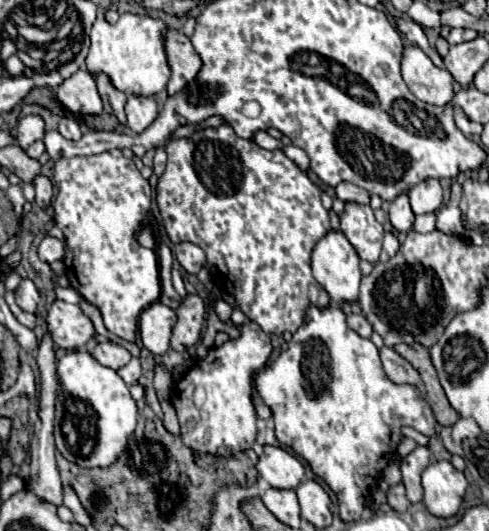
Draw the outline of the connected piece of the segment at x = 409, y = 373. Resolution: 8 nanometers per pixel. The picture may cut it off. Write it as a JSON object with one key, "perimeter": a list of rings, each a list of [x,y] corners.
{"perimeter":[[[387,346],[381,348],[381,362],[383,362],[385,374],[389,376],[391,382],[395,382],[395,384],[409,384],[409,386],[415,386],[415,388],[421,386],[421,376],[417,372],[417,368],[413,368],[393,348],[387,348]]]}

